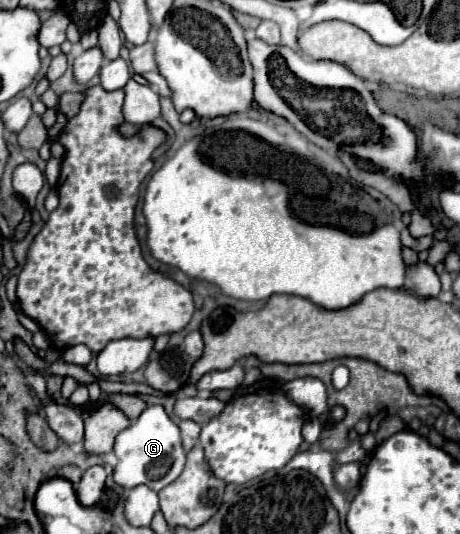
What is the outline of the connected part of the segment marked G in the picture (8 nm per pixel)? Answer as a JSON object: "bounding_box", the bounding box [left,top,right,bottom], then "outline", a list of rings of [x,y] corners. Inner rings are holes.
{"bounding_box":[113,405,185,491],"outline":[[[161,405],[147,407],[127,429],[123,429],[115,439],[113,453],[119,459],[113,479],[117,485],[127,489],[147,485],[153,491],[161,491],[165,485],[173,483],[185,467],[185,451],[181,447],[179,427]]]}

